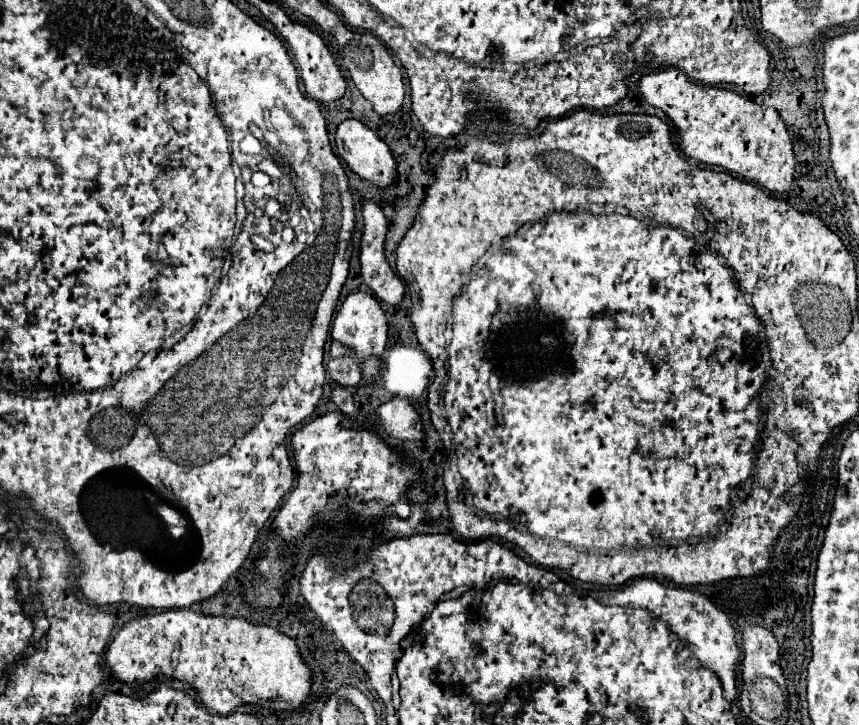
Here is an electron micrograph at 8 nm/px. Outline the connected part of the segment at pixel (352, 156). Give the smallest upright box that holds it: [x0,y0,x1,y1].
[335,118,397,188]

